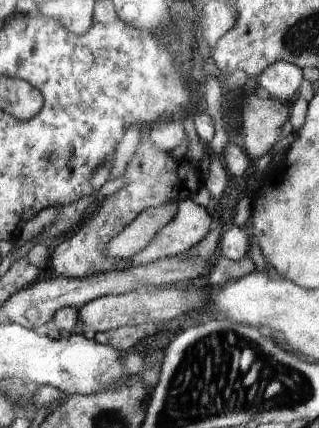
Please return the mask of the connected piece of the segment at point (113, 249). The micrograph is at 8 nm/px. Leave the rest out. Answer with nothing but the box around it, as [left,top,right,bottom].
[106,201,178,261]

